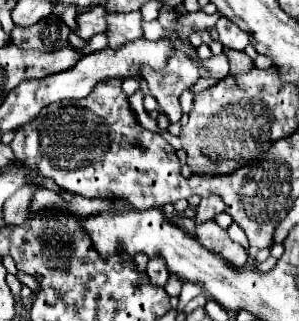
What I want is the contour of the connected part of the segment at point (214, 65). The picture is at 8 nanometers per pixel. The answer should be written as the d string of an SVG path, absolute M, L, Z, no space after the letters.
M225 53L211 57L207 61L202 61L196 54L191 54L189 57L195 58L201 65L205 65L209 69L209 77L227 77L229 75L229 59Z

